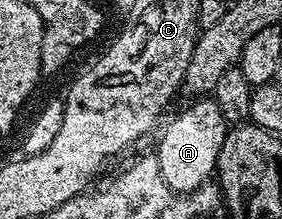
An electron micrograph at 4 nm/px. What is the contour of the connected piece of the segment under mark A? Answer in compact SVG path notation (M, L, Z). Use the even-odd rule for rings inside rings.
M196 97L164 127L160 148L154 151L162 177L170 189L187 193L198 189L213 178L220 162L220 147L224 144L226 122L212 97Z

